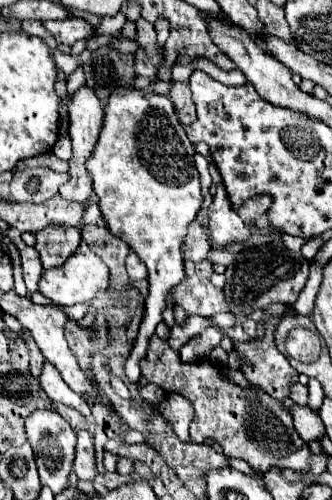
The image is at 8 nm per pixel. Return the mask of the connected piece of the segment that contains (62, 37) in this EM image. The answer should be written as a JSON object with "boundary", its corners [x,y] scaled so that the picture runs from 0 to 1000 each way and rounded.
{"boundary":[[[226,32],[178,44],[130,44],[130,52],[166,72],[172,84],[202,92],[220,92],[232,80],[268,80],[292,64],[292,56],[274,52],[262,40]]]}

